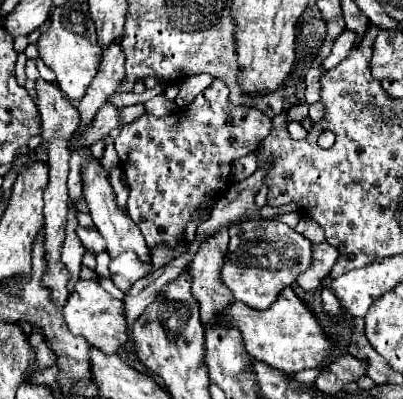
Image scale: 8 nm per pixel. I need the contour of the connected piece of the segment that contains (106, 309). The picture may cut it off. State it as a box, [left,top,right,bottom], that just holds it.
[63,280,127,354]

